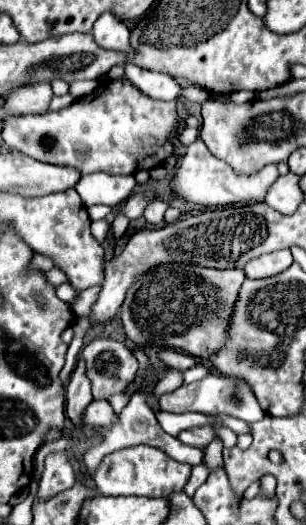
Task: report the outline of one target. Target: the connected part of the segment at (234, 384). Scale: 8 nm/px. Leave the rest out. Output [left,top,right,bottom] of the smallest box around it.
[159,374,265,422]

